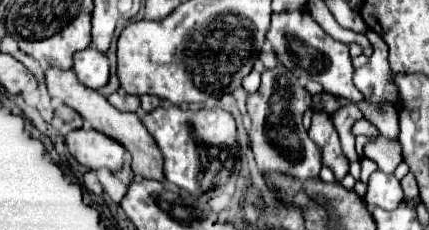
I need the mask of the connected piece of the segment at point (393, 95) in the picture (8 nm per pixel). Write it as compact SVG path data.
M368 31L366 37L368 37L374 53L364 67L354 71L354 85L362 91L366 101L372 101L372 103L390 101L390 103L398 105L398 93L390 81L392 71L388 67L386 43L374 31Z

